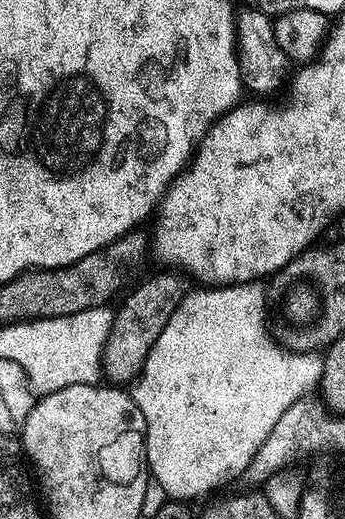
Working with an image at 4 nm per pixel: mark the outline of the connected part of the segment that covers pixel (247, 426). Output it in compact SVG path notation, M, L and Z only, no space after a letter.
M263 281L243 282L237 286L213 286L211 288L189 289L184 295L184 299L174 308L170 320L166 320L166 328L154 340L150 352L146 356L146 364L142 368L139 378L131 387L132 398L138 404L142 416L146 420L146 432L144 433L144 446L148 450L148 469L151 477L164 490L165 495L172 500L189 500L188 498L200 498L210 490L216 490L219 486L224 486L228 478L239 479L243 475L244 469L254 460L258 448L270 436L270 428L278 424L278 416L290 408L305 396L311 395L320 385L320 377L324 371L324 360L316 352L297 352L285 348L268 331L268 314L270 318L270 298L266 293L266 286Z

